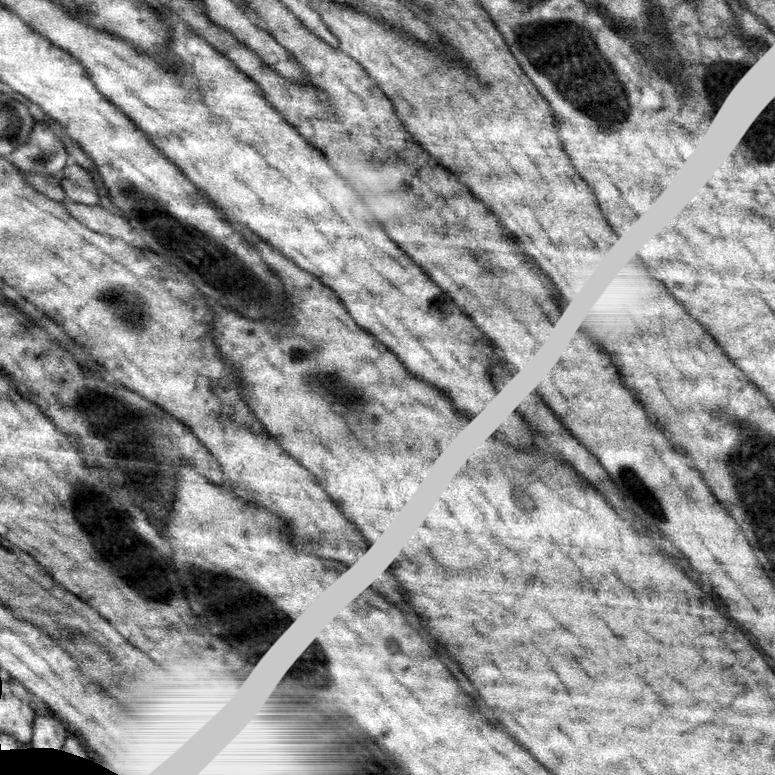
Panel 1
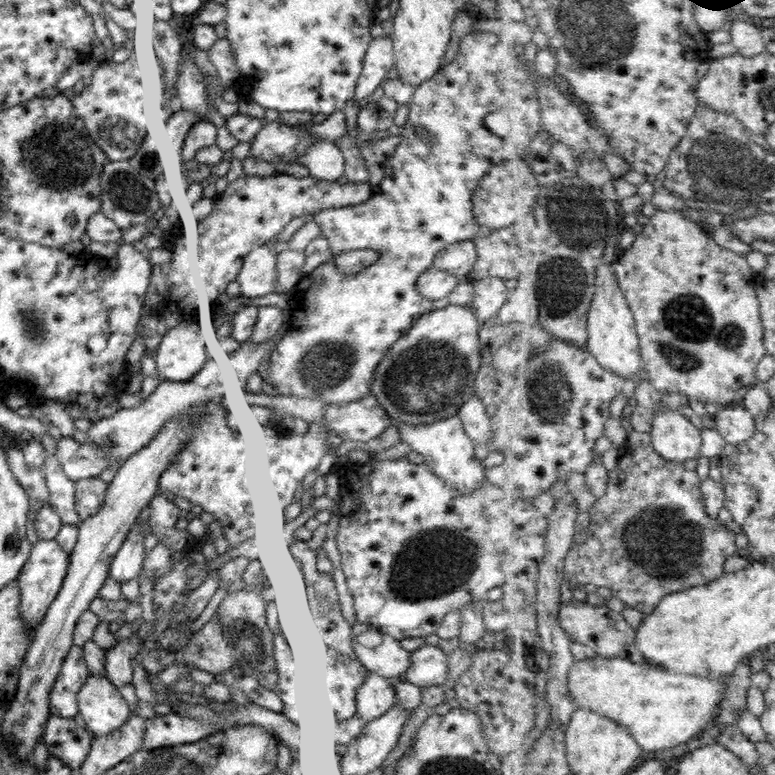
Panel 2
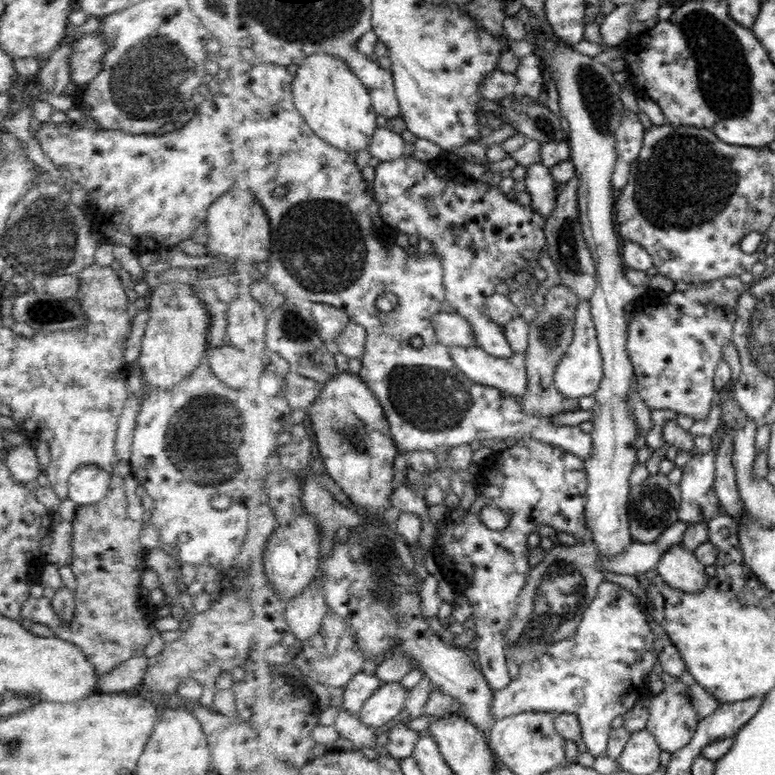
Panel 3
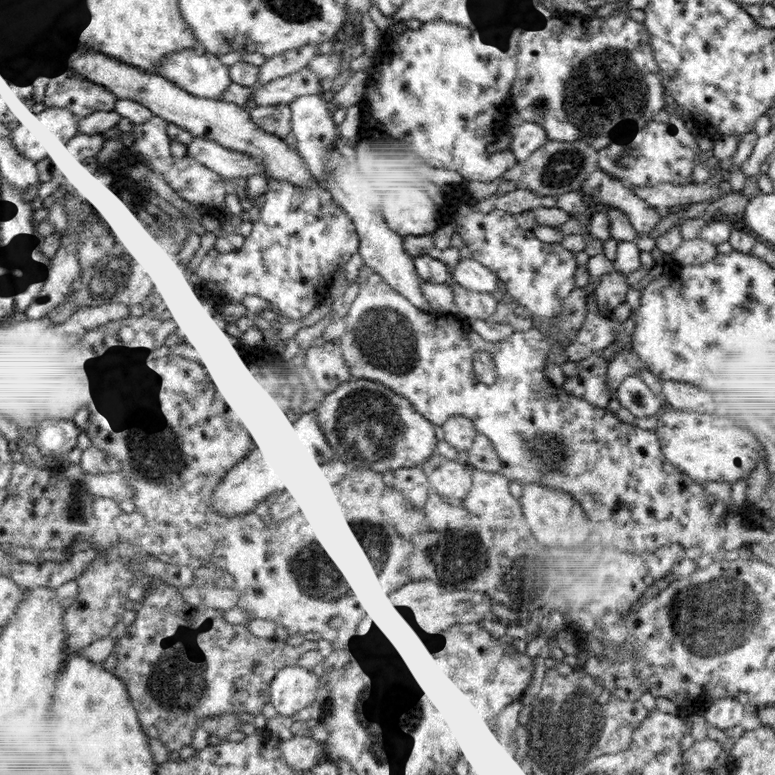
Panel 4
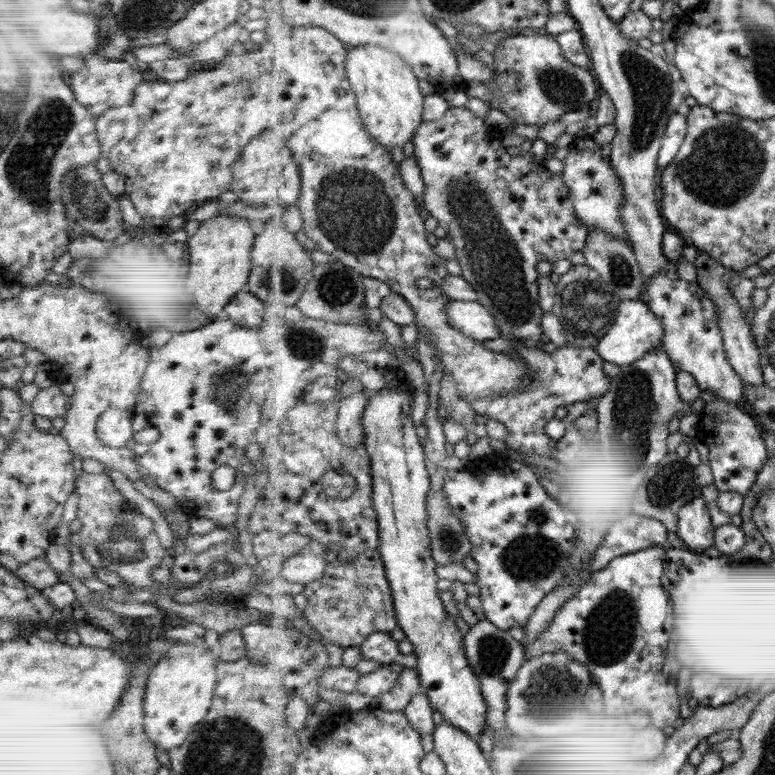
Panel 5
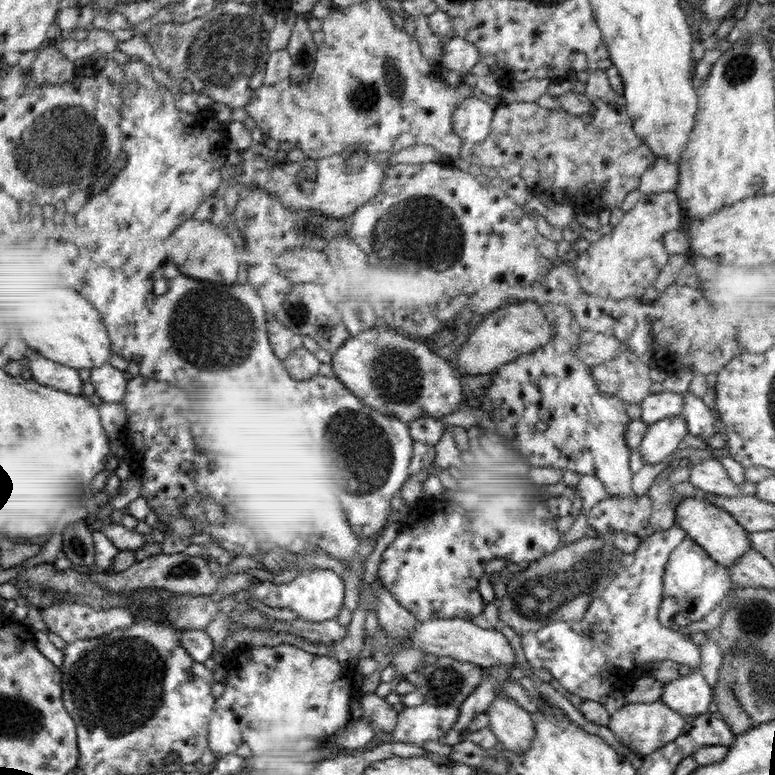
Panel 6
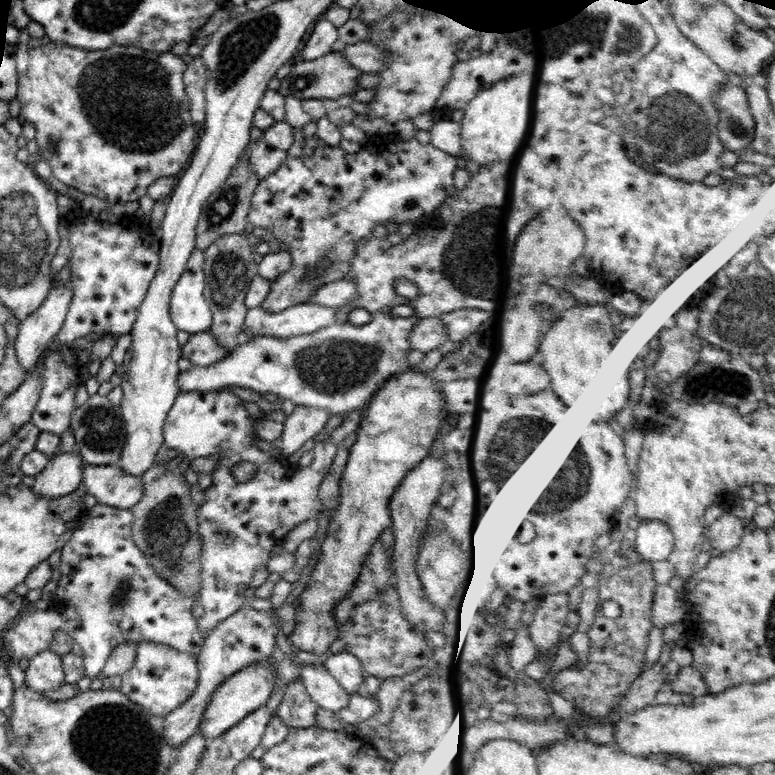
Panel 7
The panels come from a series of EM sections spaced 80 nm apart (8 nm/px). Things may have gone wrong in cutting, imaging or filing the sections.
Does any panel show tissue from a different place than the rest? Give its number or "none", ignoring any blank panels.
1

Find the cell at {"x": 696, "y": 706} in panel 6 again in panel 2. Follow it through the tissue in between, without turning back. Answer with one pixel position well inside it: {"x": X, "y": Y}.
{"x": 104, "y": 711}

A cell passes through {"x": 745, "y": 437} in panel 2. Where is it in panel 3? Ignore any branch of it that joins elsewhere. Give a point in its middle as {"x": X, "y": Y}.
{"x": 19, "y": 461}

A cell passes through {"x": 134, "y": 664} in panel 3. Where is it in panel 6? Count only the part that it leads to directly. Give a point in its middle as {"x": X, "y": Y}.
{"x": 662, "y": 175}

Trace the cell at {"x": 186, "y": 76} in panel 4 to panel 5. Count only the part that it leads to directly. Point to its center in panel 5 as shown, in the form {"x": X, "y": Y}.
{"x": 695, "y": 528}

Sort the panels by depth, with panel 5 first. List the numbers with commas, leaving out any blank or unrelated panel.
5, 7, 3, 6, 4, 2

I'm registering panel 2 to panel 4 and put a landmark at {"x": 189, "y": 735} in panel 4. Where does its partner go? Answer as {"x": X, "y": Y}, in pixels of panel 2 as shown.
{"x": 720, "y": 535}

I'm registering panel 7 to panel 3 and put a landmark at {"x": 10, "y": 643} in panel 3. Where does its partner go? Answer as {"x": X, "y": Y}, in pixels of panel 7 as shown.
{"x": 702, "y": 716}

